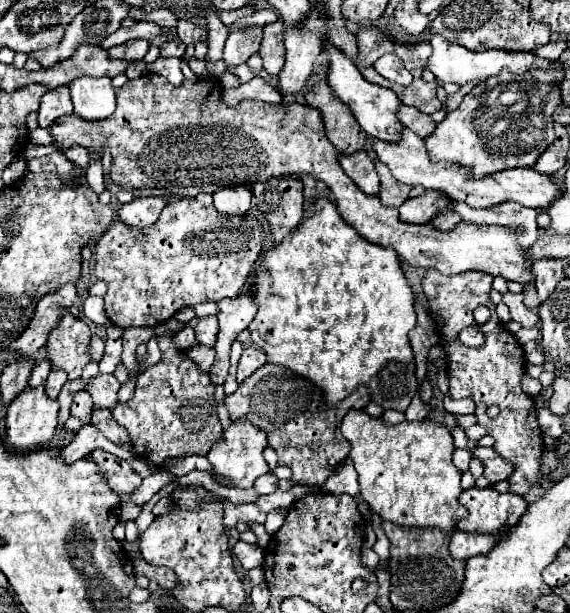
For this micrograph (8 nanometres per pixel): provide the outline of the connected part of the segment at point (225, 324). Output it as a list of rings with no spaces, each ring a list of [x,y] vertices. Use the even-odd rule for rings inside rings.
[[[244,289],[242,295],[234,299],[224,299],[218,301],[218,323],[220,323],[220,333],[218,341],[214,345],[216,349],[216,361],[210,369],[210,379],[214,385],[222,385],[228,369],[230,369],[230,347],[236,341],[238,333],[244,331],[250,321],[256,315],[256,305],[250,297],[250,289]]]

